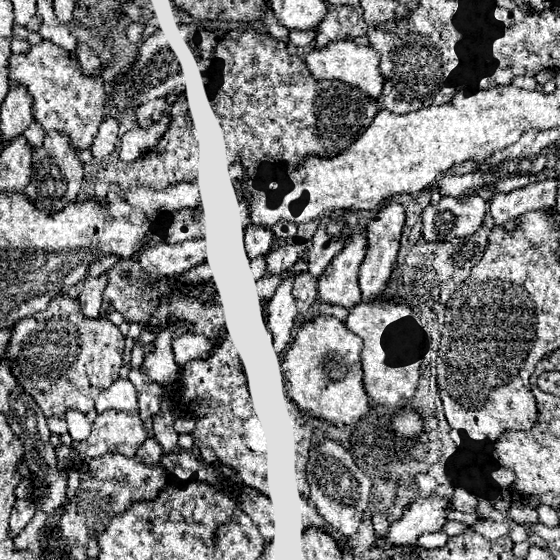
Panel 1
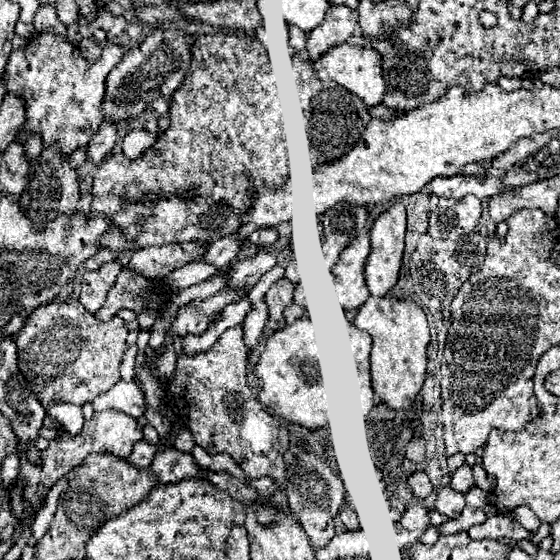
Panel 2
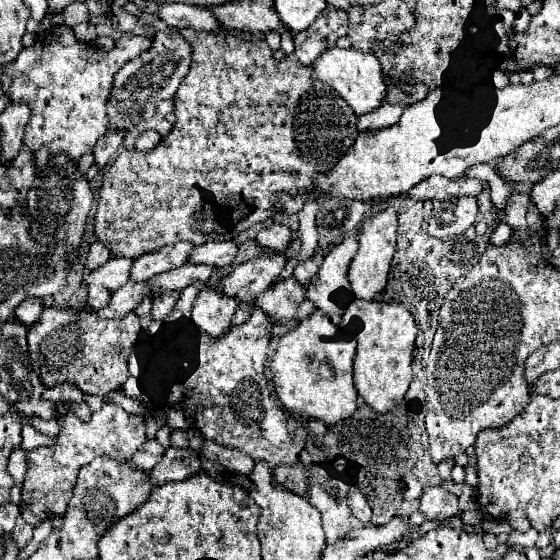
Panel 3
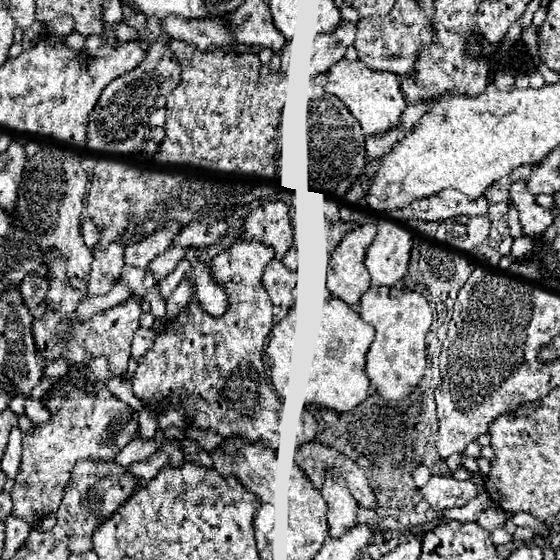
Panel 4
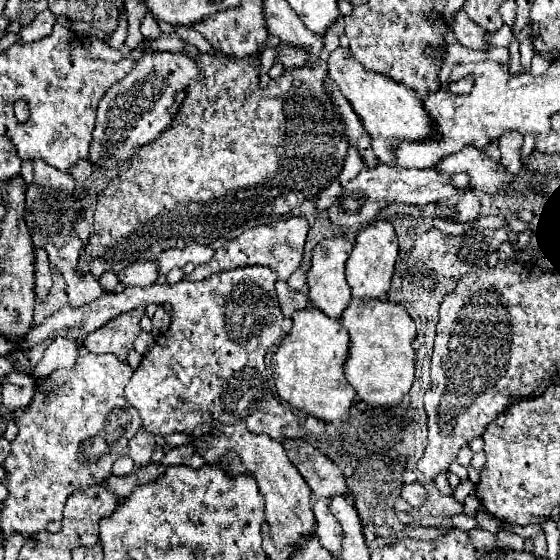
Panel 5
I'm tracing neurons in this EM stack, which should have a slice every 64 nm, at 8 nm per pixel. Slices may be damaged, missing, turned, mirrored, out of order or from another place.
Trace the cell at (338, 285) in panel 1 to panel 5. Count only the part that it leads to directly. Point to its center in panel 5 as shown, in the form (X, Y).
(329, 291)

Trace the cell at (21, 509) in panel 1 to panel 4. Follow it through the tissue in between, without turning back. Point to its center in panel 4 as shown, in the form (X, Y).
(18, 532)

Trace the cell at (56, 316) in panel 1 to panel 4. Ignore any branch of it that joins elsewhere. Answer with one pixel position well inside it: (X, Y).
(111, 334)

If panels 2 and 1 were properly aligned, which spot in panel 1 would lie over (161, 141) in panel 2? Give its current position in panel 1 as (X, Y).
(158, 142)

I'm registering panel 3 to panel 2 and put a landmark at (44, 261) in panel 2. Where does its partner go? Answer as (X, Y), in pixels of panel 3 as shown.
(53, 259)

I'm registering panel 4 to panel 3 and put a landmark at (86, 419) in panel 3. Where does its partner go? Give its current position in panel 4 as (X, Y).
(86, 412)

